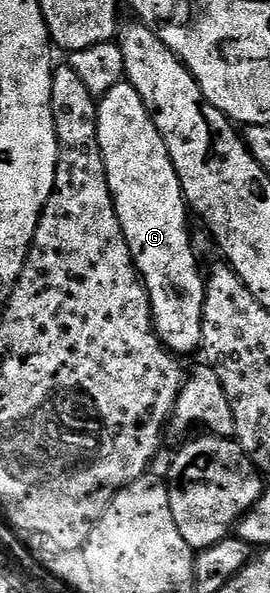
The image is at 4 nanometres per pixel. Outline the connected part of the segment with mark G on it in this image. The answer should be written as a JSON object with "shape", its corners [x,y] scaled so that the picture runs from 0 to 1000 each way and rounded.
{"shape":[[[456,135],[426,142],[426,148],[370,160],[359,174],[359,228],[426,358],[441,364],[470,418],[485,418],[493,442],[552,496],[567,555],[596,568],[596,578],[644,597],[681,600],[711,590],[726,592],[741,585],[752,560],[763,470],[752,455],[744,462],[730,450],[730,428],[700,410],[707,361],[693,352],[685,327],[670,322],[648,277],[619,256],[619,243],[604,229],[589,229],[589,216],[574,216],[574,202],[552,194],[552,184],[530,175],[515,155],[500,155],[478,137]]]}

